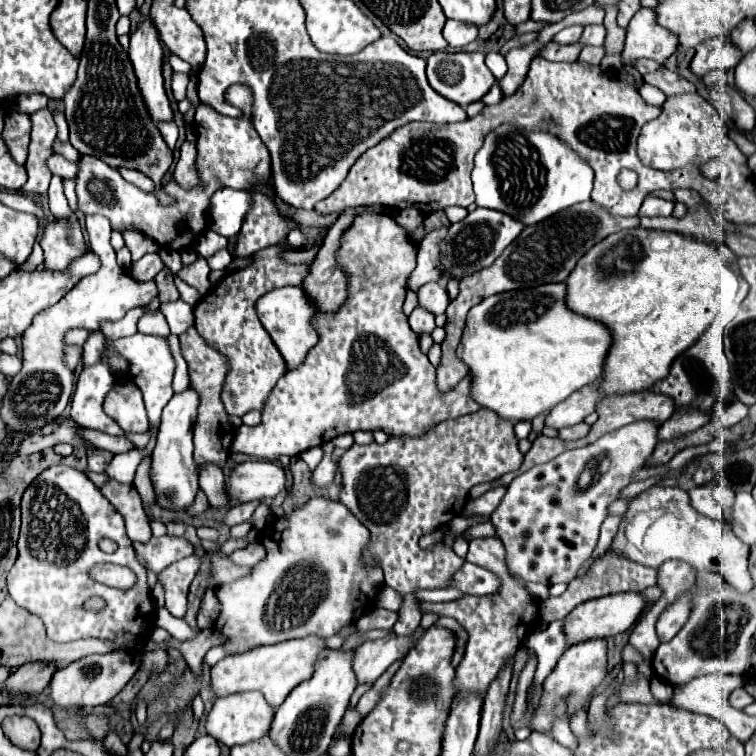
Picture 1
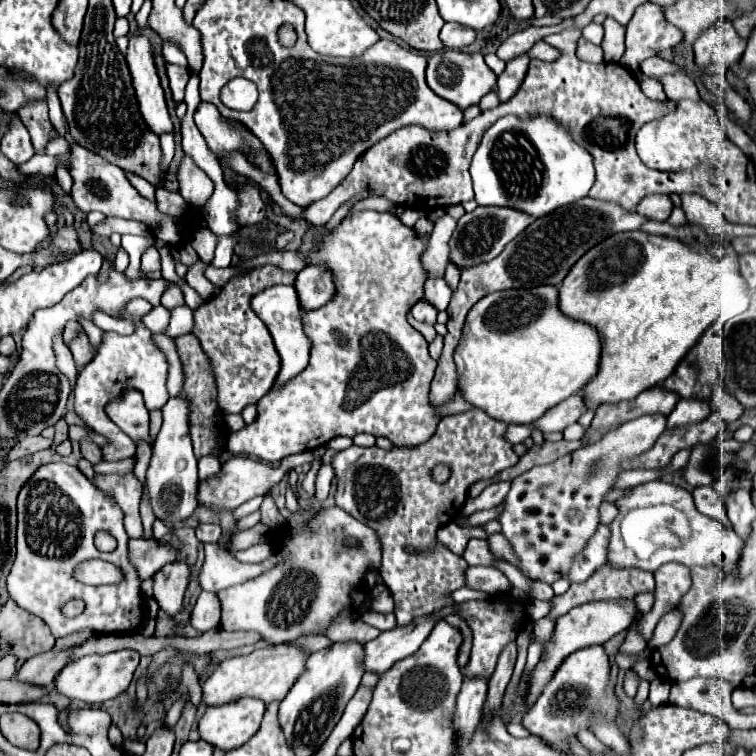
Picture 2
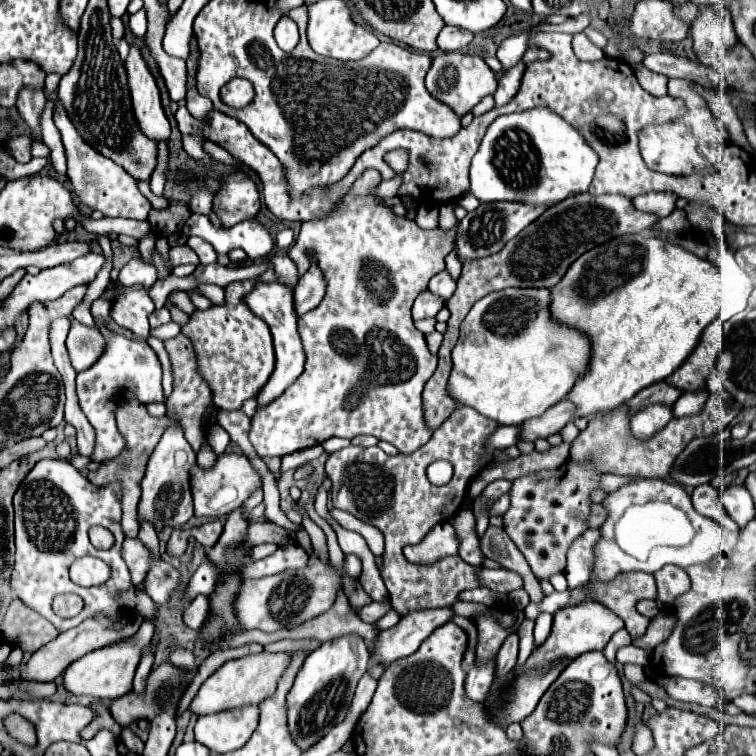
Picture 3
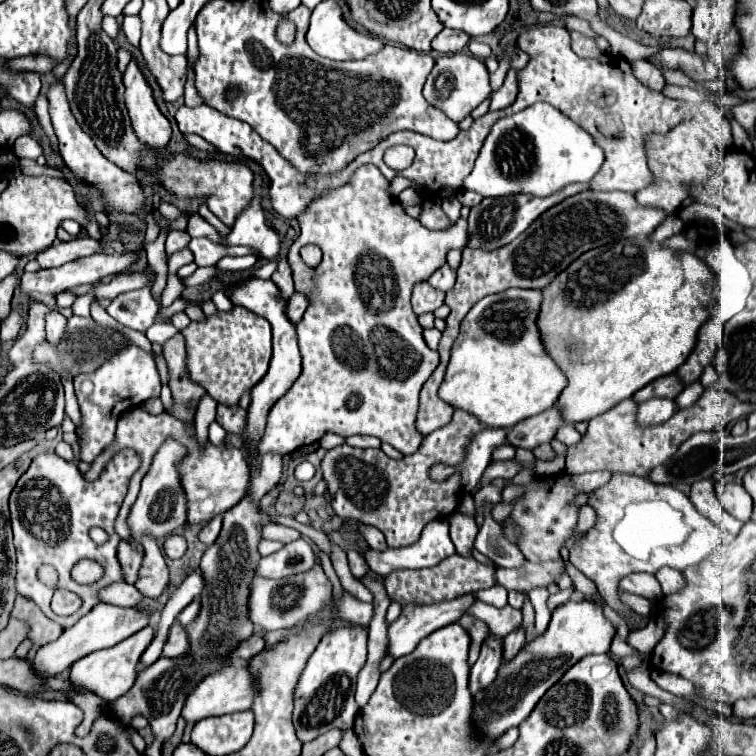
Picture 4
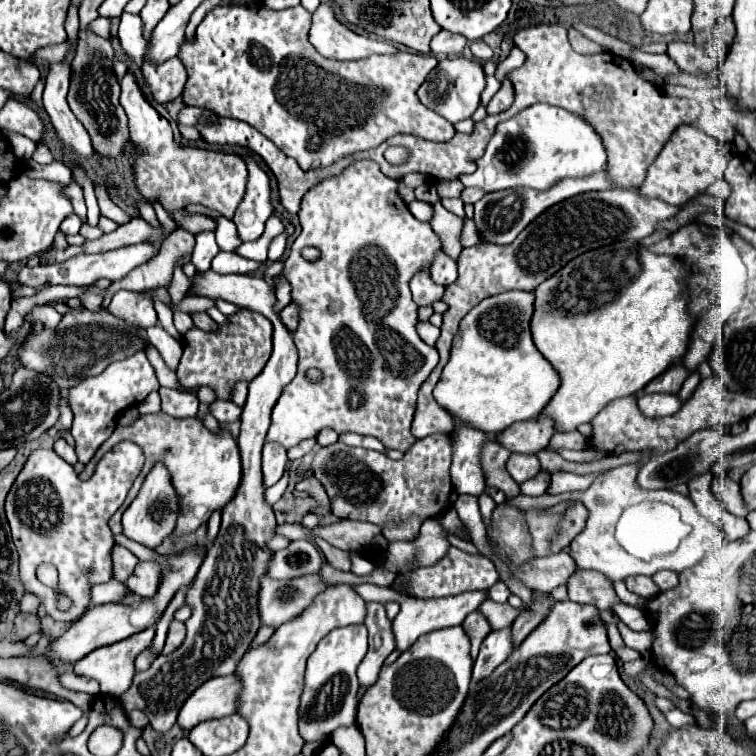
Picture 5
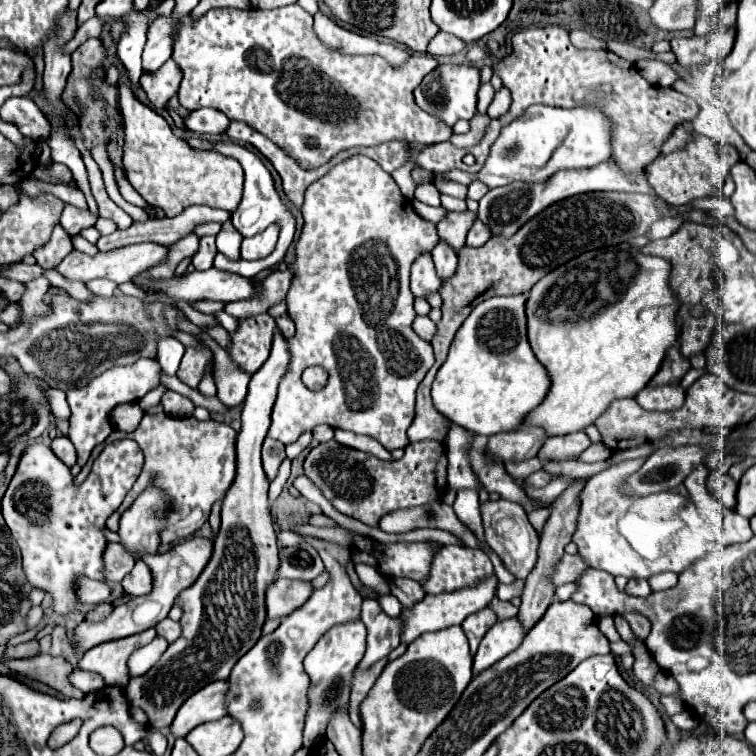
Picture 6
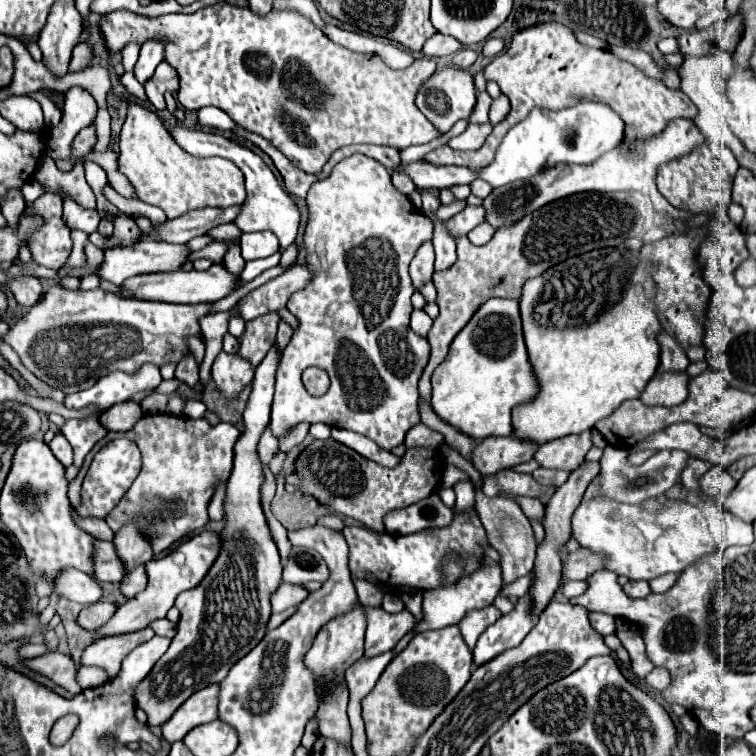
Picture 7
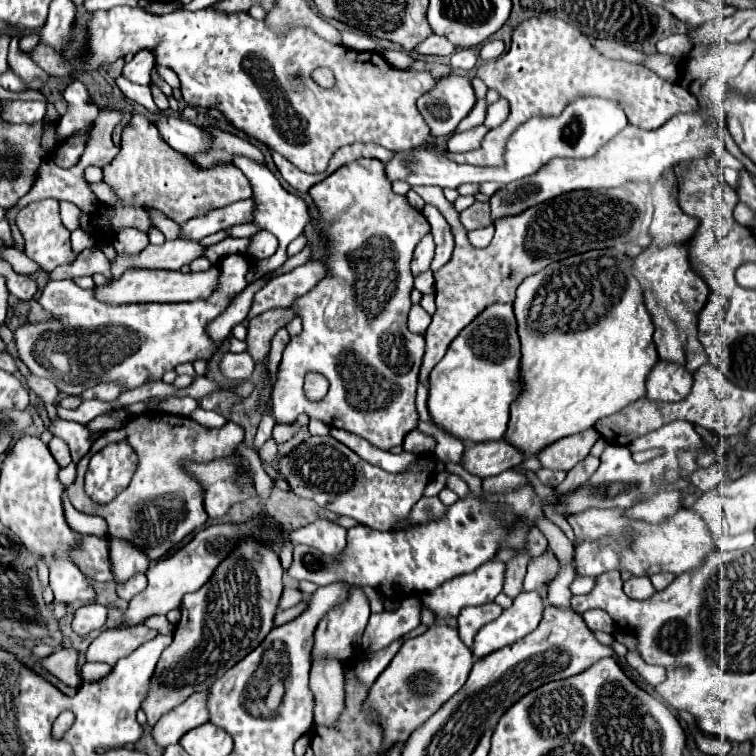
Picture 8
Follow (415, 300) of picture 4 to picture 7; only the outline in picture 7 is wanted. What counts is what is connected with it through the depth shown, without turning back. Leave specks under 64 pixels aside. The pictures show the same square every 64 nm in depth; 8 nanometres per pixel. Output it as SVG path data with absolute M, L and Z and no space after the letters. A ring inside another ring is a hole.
M424 242L410 264L410 276L412 276L414 288L418 290L424 282L432 280L432 274L434 274L434 248L430 242Z

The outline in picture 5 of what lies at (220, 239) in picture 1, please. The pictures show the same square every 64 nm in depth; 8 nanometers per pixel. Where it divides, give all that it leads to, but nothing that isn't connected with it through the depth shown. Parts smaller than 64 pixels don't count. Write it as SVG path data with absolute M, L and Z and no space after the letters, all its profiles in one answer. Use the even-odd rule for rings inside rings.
M202 232L196 236L196 246L192 252L192 264L196 266L196 270L210 270L210 262L212 258L220 252L216 240L214 240L214 232Z

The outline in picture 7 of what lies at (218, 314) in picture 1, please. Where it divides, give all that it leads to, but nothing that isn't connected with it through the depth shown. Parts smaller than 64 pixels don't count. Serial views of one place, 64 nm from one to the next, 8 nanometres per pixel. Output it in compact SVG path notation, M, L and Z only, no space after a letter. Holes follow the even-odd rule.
M264 314L258 316L256 320L246 322L246 332L240 338L238 354L248 358L252 366L260 364L260 360L264 360L268 350L274 346L278 322L280 322L278 314ZM186 356L182 362L178 362L176 378L186 382L188 386L194 386L198 382L198 366L196 366L194 356Z

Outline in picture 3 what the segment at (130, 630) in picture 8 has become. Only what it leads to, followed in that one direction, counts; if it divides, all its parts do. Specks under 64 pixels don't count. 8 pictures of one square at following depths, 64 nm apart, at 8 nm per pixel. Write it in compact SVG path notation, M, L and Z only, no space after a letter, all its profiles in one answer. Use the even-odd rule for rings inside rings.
M144 620L140 630L132 638L118 642L114 646L106 646L102 650L94 650L90 654L78 658L64 672L64 688L72 694L92 694L94 698L102 698L102 700L106 700L106 698L116 700L116 698L128 694L132 690L132 680L134 680L134 672L140 662L140 656L142 656L144 648L152 644L152 636L154 636L154 626L152 626L152 622Z

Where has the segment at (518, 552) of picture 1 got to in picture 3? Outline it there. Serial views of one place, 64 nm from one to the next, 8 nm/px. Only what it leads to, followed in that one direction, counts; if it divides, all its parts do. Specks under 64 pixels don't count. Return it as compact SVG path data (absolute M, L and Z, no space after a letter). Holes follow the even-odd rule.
M650 404L648 408L644 408L632 416L630 430L636 438L648 438L656 430L664 428L672 416L674 416L672 408L668 408L666 404ZM564 464L564 468L544 470L514 480L510 492L510 508L504 514L504 530L528 560L538 580L548 580L556 572L566 570L566 552L570 544L586 530L590 512L588 494L596 490L596 472L588 464Z

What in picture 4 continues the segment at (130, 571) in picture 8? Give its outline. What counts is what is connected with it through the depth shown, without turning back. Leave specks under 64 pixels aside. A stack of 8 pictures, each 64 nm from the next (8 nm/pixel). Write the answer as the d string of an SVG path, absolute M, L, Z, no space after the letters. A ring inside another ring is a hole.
M166 440L166 444L154 456L152 466L142 480L140 494L126 518L132 538L140 540L142 536L150 536L154 540L160 540L186 524L186 496L184 490L180 488L180 478L176 472L176 462L184 458L184 454L186 454L184 446L180 446L176 440Z

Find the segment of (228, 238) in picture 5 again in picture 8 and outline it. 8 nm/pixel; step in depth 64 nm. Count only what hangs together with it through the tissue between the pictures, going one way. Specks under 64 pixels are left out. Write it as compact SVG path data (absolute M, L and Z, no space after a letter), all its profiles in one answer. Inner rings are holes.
M246 254L224 256L218 262L220 276L214 292L204 300L176 304L112 306L96 300L92 290L82 290L72 280L48 282L40 302L58 320L22 324L14 332L20 358L32 374L52 380L68 396L80 396L84 390L110 380L120 382L124 390L138 388L150 380L162 380L166 370L174 370L182 362L210 360L218 352L218 344L208 336L206 326L248 286L246 274L250 268L252 260Z

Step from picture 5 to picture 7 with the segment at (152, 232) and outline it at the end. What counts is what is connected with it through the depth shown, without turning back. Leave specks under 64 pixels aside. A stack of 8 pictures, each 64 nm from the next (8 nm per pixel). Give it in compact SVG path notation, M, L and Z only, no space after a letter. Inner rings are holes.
M240 204L238 206L228 206L228 208L200 208L196 212L188 212L176 220L168 220L162 226L156 226L164 242L172 244L186 244L196 236L208 234L212 228L220 224L234 222L236 216L240 214Z

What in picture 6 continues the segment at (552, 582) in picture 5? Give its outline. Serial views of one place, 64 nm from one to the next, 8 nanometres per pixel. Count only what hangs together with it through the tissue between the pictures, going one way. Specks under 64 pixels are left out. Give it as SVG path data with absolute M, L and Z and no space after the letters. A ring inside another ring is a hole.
M564 554L550 580L554 582L554 586L562 586L562 584L574 582L576 578L580 578L588 568L590 566L582 560L582 556L578 556L578 554L574 554L574 556Z

